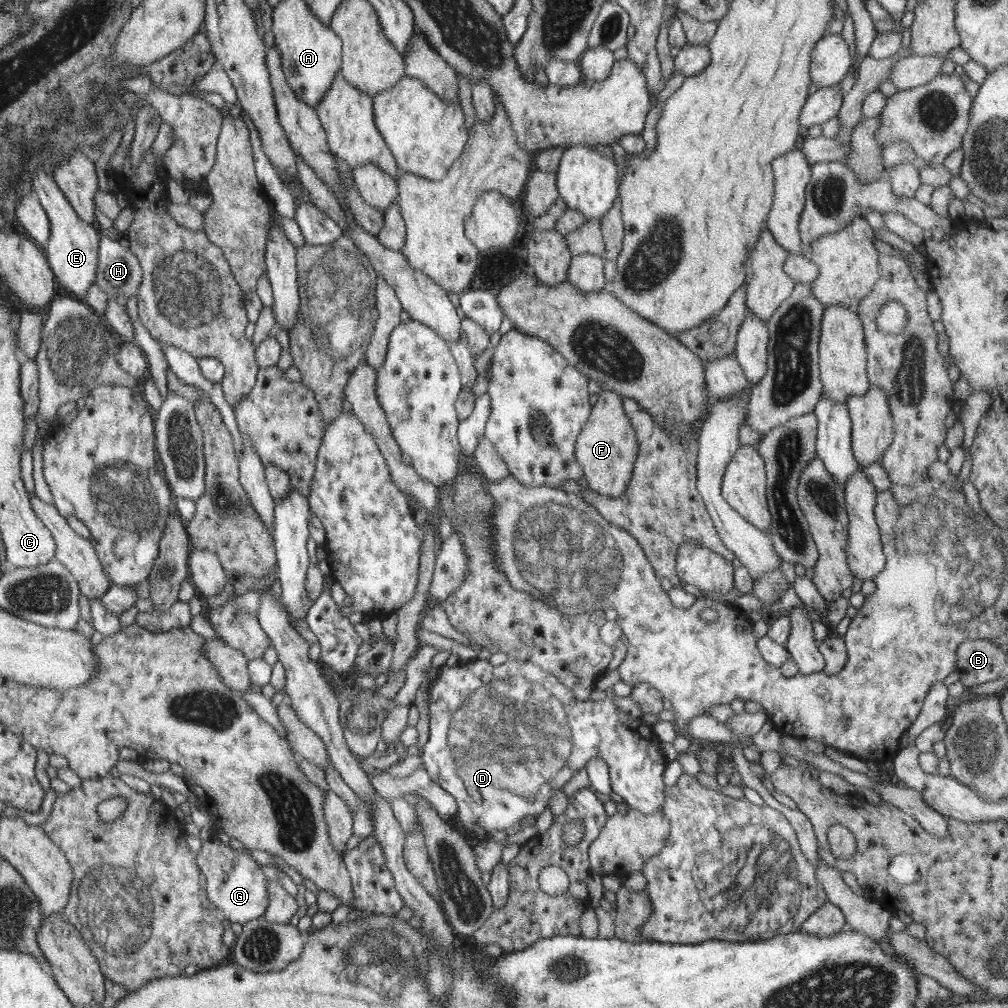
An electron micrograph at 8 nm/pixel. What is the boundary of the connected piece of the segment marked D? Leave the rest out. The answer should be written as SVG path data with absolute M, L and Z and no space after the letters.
M508 658L506 662L498 666L493 666L488 659L458 662L454 666L445 664L438 668L435 681L429 685L428 696L429 739L421 748L423 750L421 757L425 771L429 774L432 782L438 784L440 788L456 799L458 811L453 816L454 826L460 833L475 836L479 840L487 839L494 831L505 831L507 828L515 827L520 823L520 817L539 816L546 808L549 808L553 792L563 789L563 786L570 781L572 776L582 767L586 767L586 763L596 755L600 755L606 761L611 776L612 792L621 796L624 804L646 815L653 814L663 808L665 803L664 770L666 770L668 762L660 748L661 740L655 735L648 718L636 719L626 715L614 705L612 700L608 700L604 690L600 691L595 688L588 700L580 701L568 686L564 682L560 682L551 672L545 671L532 662Z

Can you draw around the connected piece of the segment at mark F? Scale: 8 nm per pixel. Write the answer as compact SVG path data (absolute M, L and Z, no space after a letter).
M602 391L593 404L590 418L578 436L574 456L582 465L588 486L596 493L616 498L622 496L634 470L638 455L636 431L625 413L623 397L614 391Z

